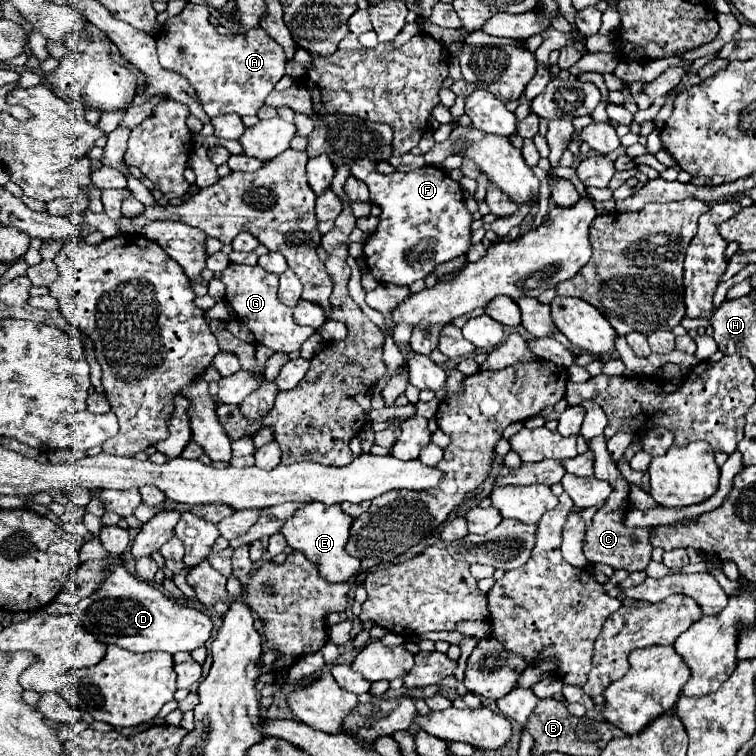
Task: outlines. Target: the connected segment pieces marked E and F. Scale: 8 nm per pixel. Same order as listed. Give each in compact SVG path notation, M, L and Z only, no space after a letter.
M311 502L305 508L297 510L295 516L283 524L281 534L287 538L287 544L293 550L303 552L305 558L311 564L315 564L315 568L319 570L319 576L323 580L327 580L331 584L345 584L345 582L349 582L349 578L353 578L361 572L361 560L349 556L345 550L351 524L353 524L353 518L343 512L341 504L327 506L321 502Z
M355 160L351 174L369 186L371 202L381 208L375 234L365 240L365 262L377 282L413 284L425 278L441 262L447 262L469 250L471 214L465 208L459 182L435 166L423 166L413 172L379 174L373 160Z

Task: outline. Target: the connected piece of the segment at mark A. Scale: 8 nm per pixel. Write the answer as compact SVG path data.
M188 3L185 8L165 22L163 29L157 34L157 54L163 68L169 68L171 72L177 72L183 76L193 88L195 94L207 112L207 116L221 116L221 114L239 114L249 116L257 114L257 110L265 104L267 94L275 88L275 84L285 76L285 52L281 52L281 46L271 40L261 28L241 32L241 34L230 34L233 36L221 36L215 26L209 22L209 10L200 4Z

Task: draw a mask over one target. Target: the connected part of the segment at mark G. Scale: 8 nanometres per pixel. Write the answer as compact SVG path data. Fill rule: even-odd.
M229 264L221 272L221 282L227 288L227 304L235 310L237 320L241 320L257 338L259 344L275 350L275 352L293 352L299 350L301 344L315 334L313 328L309 326L299 326L293 318L293 310L287 308L279 298L277 298L277 282L279 276L265 272L259 264L257 266L241 266L241 264Z

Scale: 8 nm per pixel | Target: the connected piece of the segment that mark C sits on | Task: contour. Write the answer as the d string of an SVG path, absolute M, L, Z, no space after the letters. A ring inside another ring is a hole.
M599 436L597 440L591 440L589 450L593 450L593 454L595 454L595 478L607 480L613 486L613 492L609 494L607 502L593 516L591 526L587 526L587 536L585 536L585 544L583 544L585 558L589 562L601 562L601 564L609 564L611 568L625 568L629 572L645 570L651 560L651 550L653 550L653 546L649 542L651 528L625 524L625 514L627 514L625 502L629 502L627 500L629 498L629 484L623 480L621 472L617 470L615 462L611 460L607 446L605 446L605 438Z

